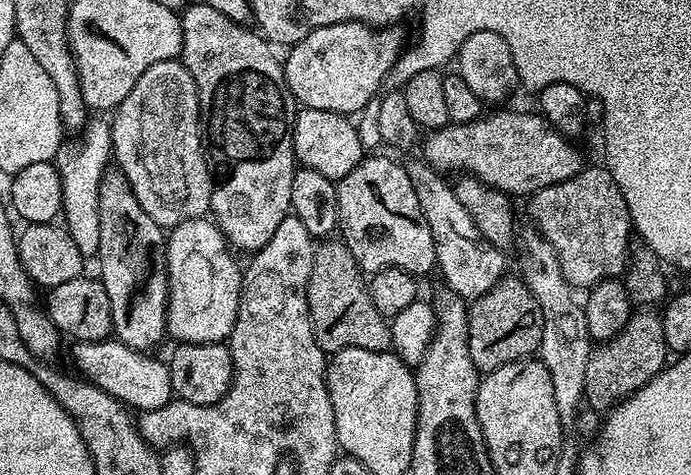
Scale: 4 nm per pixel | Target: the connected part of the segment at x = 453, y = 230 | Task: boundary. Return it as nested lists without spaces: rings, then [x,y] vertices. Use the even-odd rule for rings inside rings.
[[[417,158],[405,159],[403,165],[406,174],[410,174],[410,182],[414,182],[414,192],[418,194],[422,214],[426,214],[426,226],[430,226],[436,247],[436,268],[448,283],[445,284],[447,291],[456,293],[465,302],[476,300],[504,279],[505,253],[482,238],[478,226],[474,226],[474,218],[470,218],[470,214],[466,214],[466,206],[458,202],[455,187],[447,184],[444,181],[447,179],[431,164]]]

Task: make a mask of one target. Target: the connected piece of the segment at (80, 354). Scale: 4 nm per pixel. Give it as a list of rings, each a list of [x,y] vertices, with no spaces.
[[[109,338],[98,342],[76,342],[71,345],[75,371],[88,383],[98,386],[106,394],[121,400],[137,413],[165,408],[173,403],[172,379],[167,363],[155,360],[155,355],[139,352],[123,344],[121,340]]]

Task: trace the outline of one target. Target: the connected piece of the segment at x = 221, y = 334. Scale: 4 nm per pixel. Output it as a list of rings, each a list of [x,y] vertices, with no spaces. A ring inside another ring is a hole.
[[[211,219],[187,220],[177,224],[166,236],[168,265],[168,314],[166,332],[181,344],[223,344],[234,330],[240,309],[240,289],[244,287],[242,264],[235,260],[228,240]]]

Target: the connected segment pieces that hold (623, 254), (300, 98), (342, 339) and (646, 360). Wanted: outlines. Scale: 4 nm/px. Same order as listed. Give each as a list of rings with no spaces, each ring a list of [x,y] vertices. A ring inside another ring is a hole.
[[[588,166],[566,182],[539,188],[527,204],[536,223],[533,224],[535,231],[550,242],[560,260],[562,274],[573,289],[587,290],[603,280],[625,275],[634,229],[626,198],[607,167]]]
[[[351,20],[306,34],[306,38],[287,49],[288,57],[285,55],[282,60],[286,86],[297,105],[341,114],[363,112],[366,105],[377,99],[376,91],[385,87],[394,62],[405,51],[402,29],[400,26],[373,28]]]
[[[328,238],[316,248],[316,257],[308,279],[308,313],[316,341],[325,354],[347,348],[386,352],[392,346],[391,323],[374,306],[368,293],[365,273],[360,271],[354,254],[343,242]]]
[[[648,310],[633,311],[624,329],[613,340],[603,341],[599,346],[593,347],[586,362],[584,400],[587,407],[589,404],[599,414],[607,413],[664,371],[670,353],[662,334],[662,322],[652,314]]]

